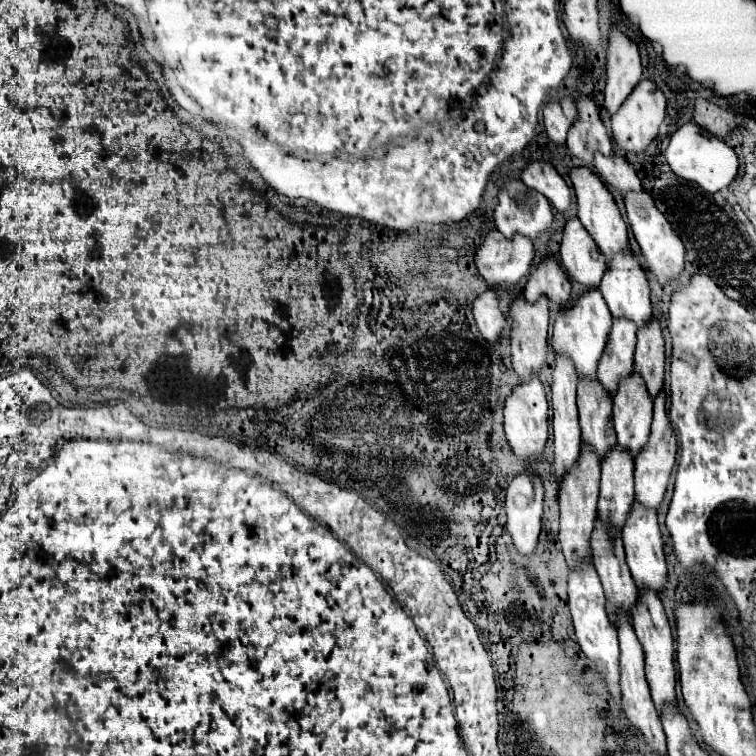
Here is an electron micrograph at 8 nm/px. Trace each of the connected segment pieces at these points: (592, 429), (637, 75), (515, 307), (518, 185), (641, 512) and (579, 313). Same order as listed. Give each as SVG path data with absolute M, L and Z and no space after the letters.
M579 381L577 385L577 407L581 423L581 439L595 447L599 457L603 457L615 439L615 429L611 421L611 397L601 389L601 381Z
M617 27L609 29L607 39L607 87L605 107L613 115L641 81L641 59L637 45Z
M523 291L517 295L515 301L509 305L509 315L513 319L513 329L511 329L511 353L513 353L513 367L519 375L519 381L529 381L533 373L539 373L547 359L547 325L549 325L549 301L541 297L537 305L529 305L529 301L523 299Z
M507 177L499 185L493 219L505 237L521 233L529 239L535 239L539 233L551 227L553 213L549 201L541 193L529 189L519 179Z
M633 501L633 509L629 511L629 521L625 521L623 529L623 543L627 553L627 565L631 569L637 587L639 589L649 587L659 593L667 581L667 565L663 557L663 539L657 525L657 509L645 509L645 505L637 505L637 501Z
M599 289L593 291L585 291L573 307L563 309L557 319L555 319L555 327L553 327L553 339L551 339L551 347L557 353L567 355L573 363L575 369L581 377L589 377L595 379L595 371L597 371L597 361L607 345L609 339L609 331L611 331L611 313L609 307L605 305L603 295L599 293Z

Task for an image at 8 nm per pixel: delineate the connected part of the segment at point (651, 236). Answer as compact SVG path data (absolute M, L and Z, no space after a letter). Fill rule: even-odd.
M643 189L637 193L627 193L623 199L625 199L625 209L627 209L627 221L635 233L637 243L641 245L643 257L645 257L651 273L657 277L657 281L661 285L677 279L683 271L685 247L681 245L681 237L677 237L677 233L673 231L673 225L669 225L665 215L657 209L653 197L649 197L649 191Z

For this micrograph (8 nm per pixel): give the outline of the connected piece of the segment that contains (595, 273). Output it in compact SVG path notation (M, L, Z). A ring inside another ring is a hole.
M575 217L567 221L563 229L563 241L559 251L561 265L565 267L567 275L579 283L583 283L587 289L599 287L601 277L607 269L605 257L601 257L601 251L597 249L595 241L585 233L581 221Z

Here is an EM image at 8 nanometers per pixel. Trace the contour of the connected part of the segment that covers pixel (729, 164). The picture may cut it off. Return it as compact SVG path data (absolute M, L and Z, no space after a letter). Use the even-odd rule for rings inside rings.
M695 121L683 123L671 135L671 143L667 147L665 157L667 157L667 163L671 165L671 171L675 175L679 175L681 179L687 179L687 181L693 181L693 183L701 185L709 193L717 193L723 187L731 185L733 179L737 177L737 171L739 171L737 153L725 141L721 141L717 137L707 137Z

